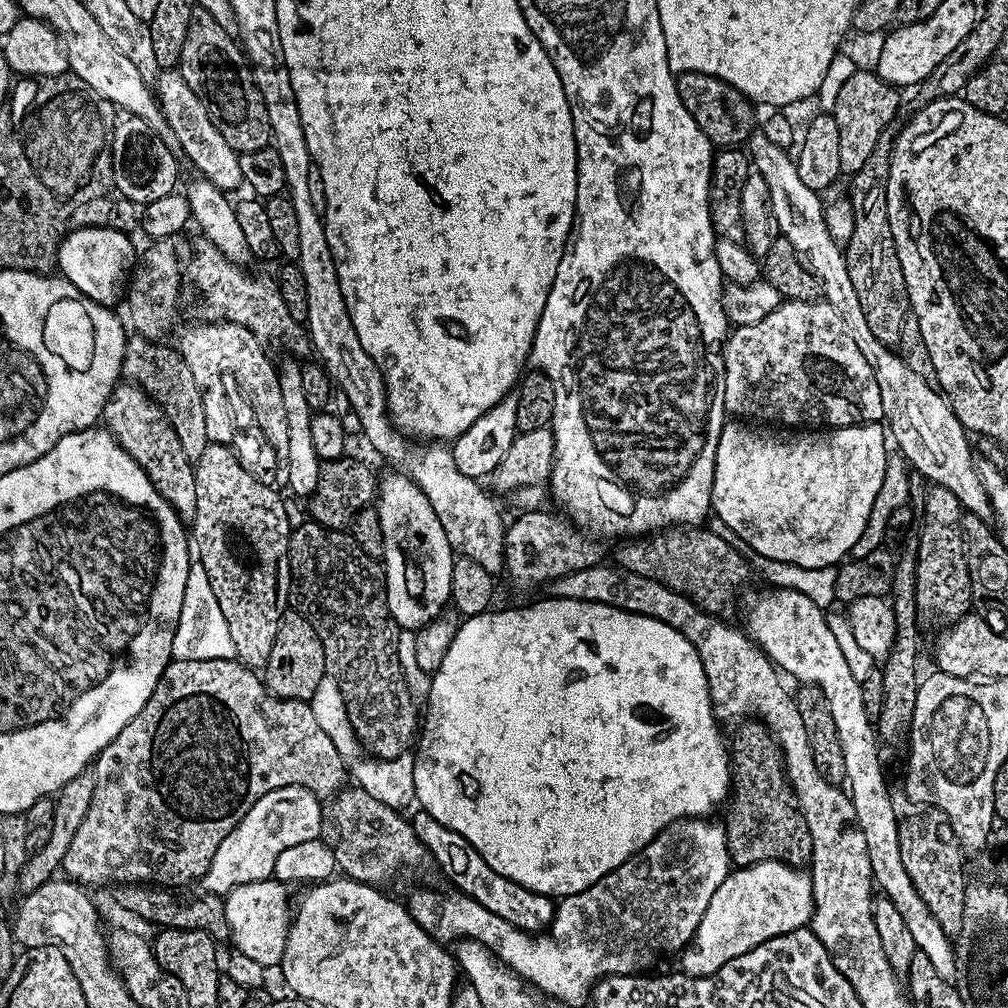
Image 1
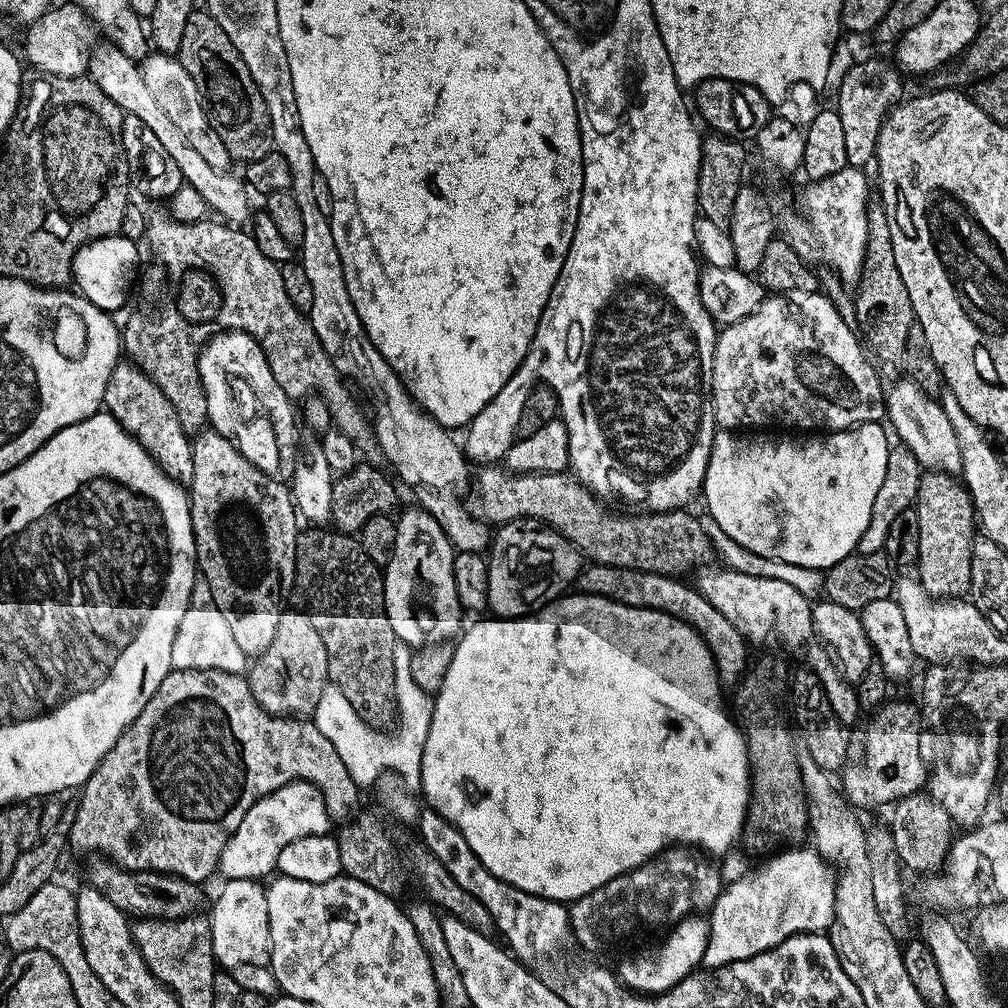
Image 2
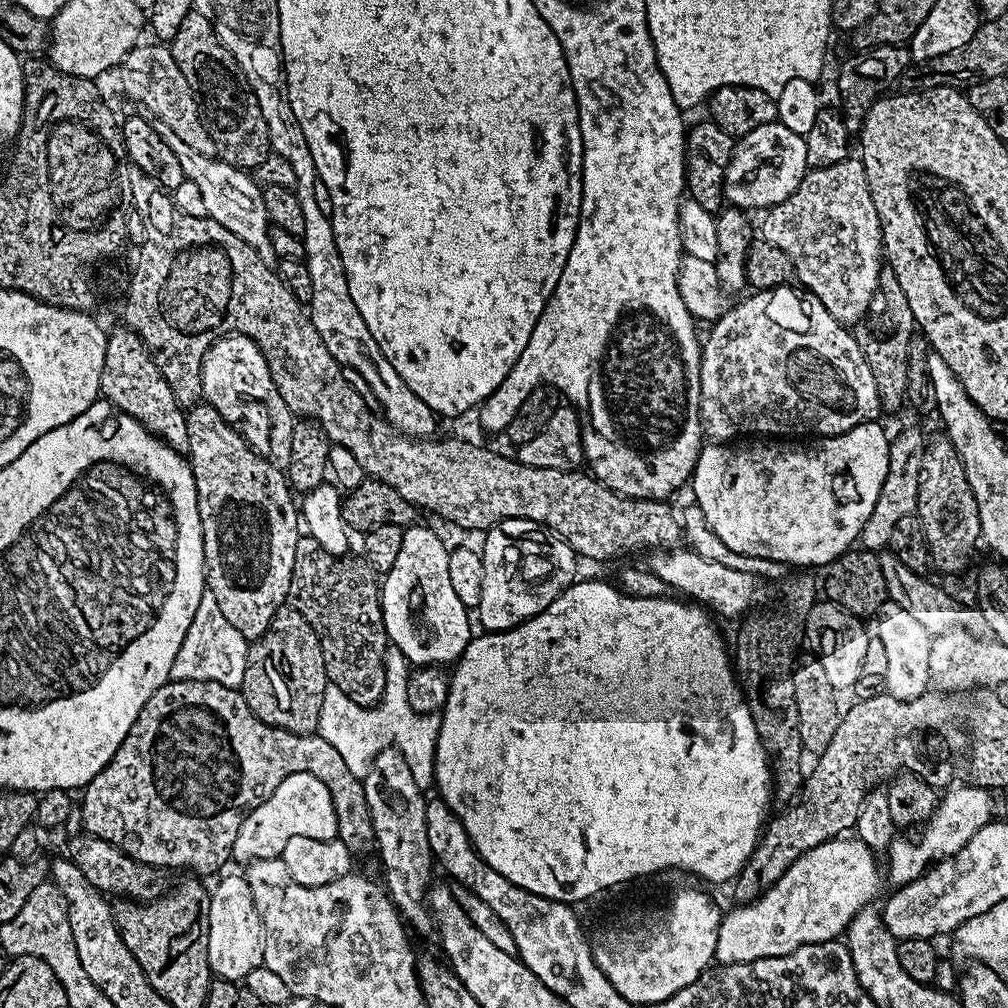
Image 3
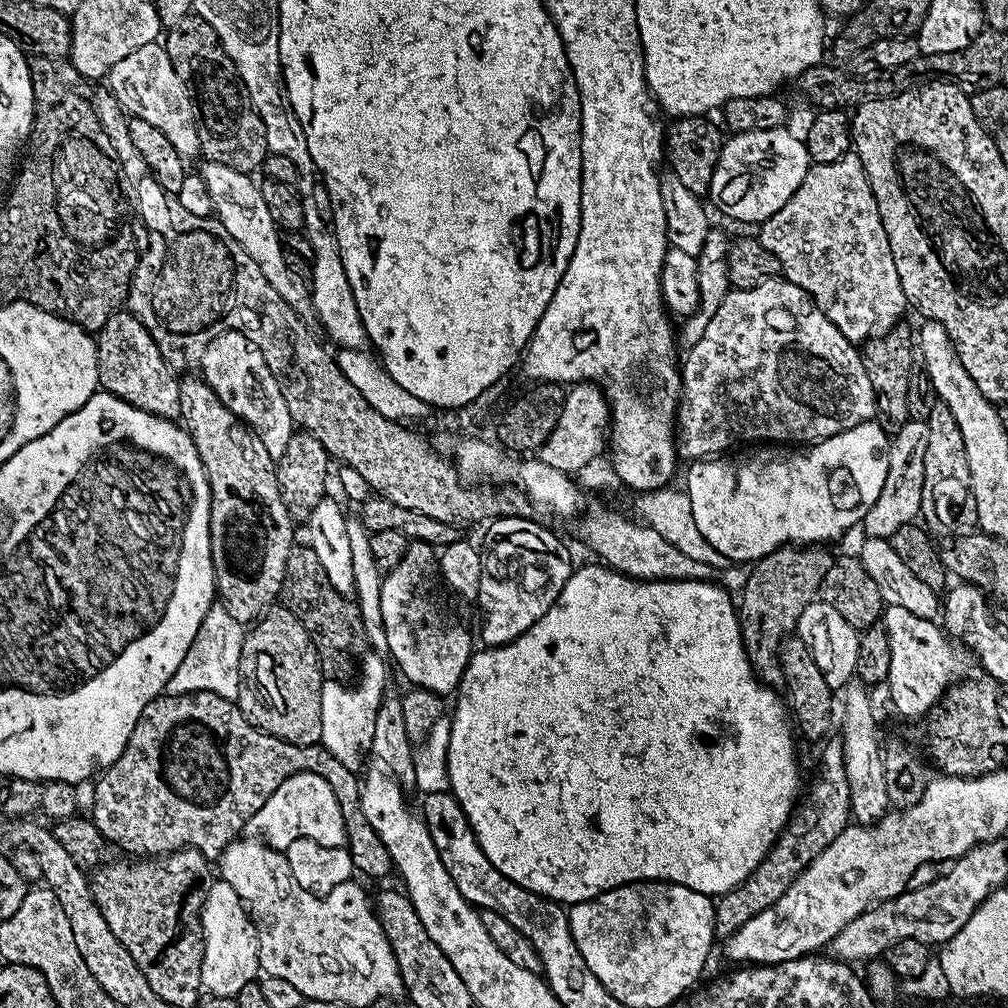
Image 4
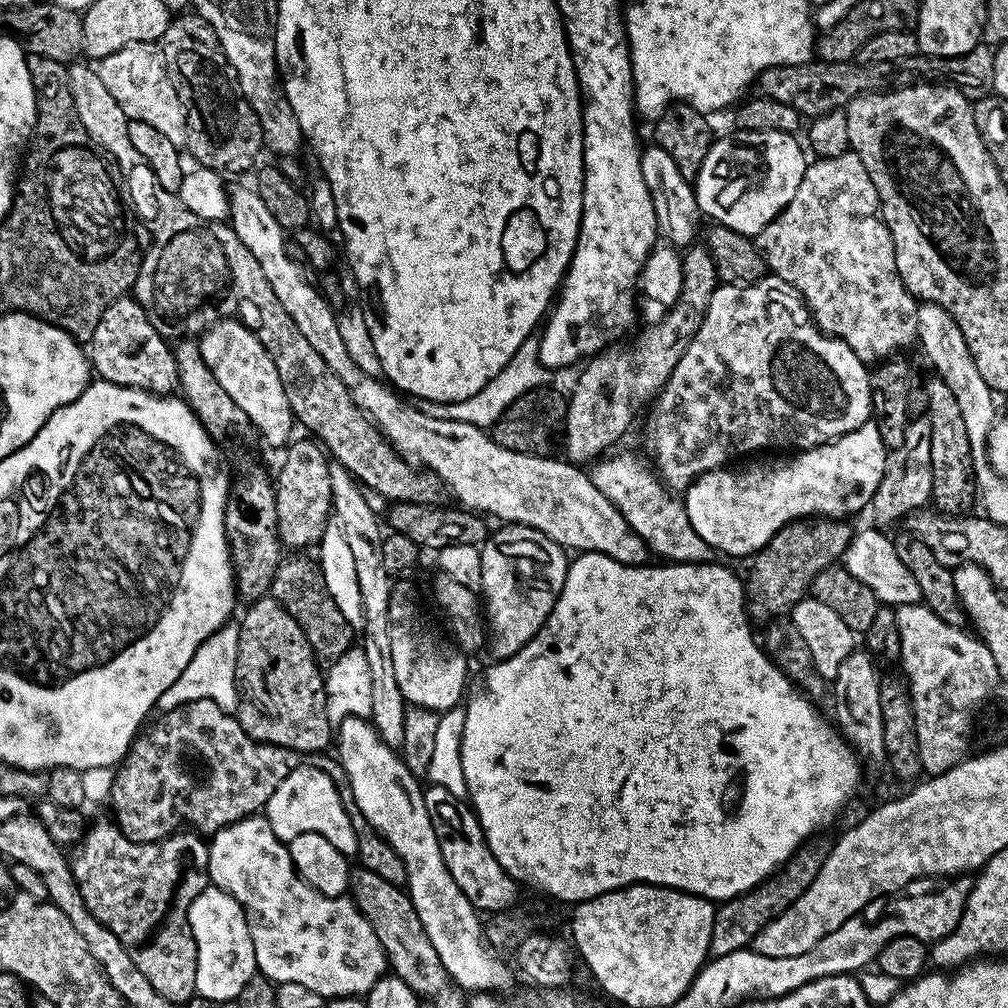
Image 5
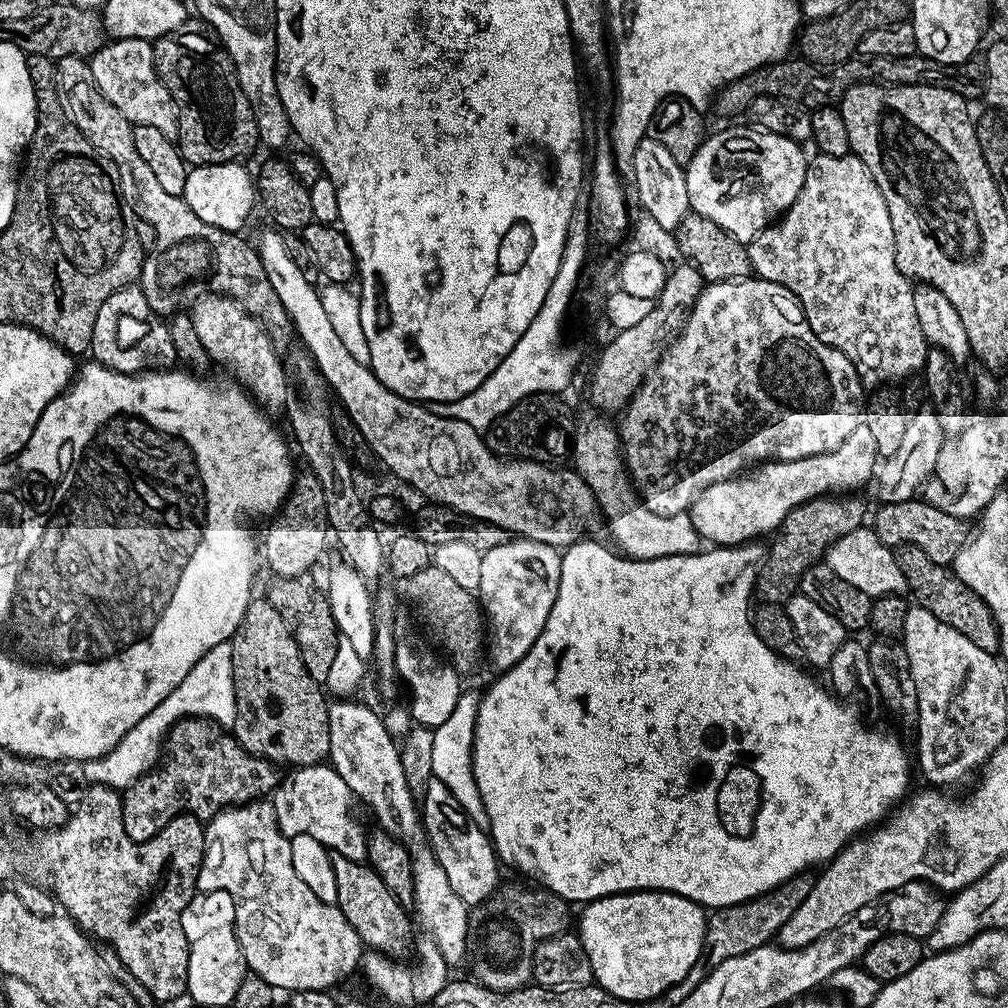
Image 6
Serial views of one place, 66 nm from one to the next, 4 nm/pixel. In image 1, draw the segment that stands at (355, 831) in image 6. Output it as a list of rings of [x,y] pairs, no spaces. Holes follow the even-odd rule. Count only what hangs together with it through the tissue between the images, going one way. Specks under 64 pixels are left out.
[[[286,786],[262,794],[262,798],[250,806],[246,818],[242,818],[242,822],[222,838],[222,846],[214,850],[214,858],[202,877],[203,891],[227,894],[243,884],[269,879],[276,871],[278,854],[282,854],[286,846],[321,839],[323,822],[322,801],[310,790]]]

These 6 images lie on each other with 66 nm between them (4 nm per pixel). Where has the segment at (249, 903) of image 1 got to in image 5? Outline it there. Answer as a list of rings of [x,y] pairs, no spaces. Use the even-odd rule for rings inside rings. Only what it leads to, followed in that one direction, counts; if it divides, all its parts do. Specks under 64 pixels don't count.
[[[209,886],[190,902],[188,925],[196,943],[196,995],[225,1005],[235,1001],[242,986],[258,972],[244,907],[224,889]]]

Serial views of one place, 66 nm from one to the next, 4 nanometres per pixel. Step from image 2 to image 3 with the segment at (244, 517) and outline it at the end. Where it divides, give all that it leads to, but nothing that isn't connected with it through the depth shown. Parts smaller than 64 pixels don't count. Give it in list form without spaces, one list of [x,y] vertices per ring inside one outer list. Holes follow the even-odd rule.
[[[201,402],[195,404],[193,408],[187,409],[186,415],[188,418],[186,422],[186,430],[188,431],[186,459],[192,466],[192,473],[196,479],[196,489],[198,490],[198,514],[202,522],[206,588],[214,598],[214,602],[218,602],[218,610],[222,610],[222,614],[226,614],[226,622],[230,622],[230,626],[234,626],[234,630],[238,630],[238,634],[242,634],[245,640],[255,642],[268,629],[276,611],[279,608],[285,607],[288,599],[290,578],[294,570],[294,554],[296,553],[296,547],[302,535],[302,516],[298,511],[297,501],[296,504],[292,501],[294,492],[289,485],[287,475],[281,469],[276,468],[269,460],[269,457],[259,456],[255,453],[244,440],[240,431],[229,424],[227,420],[224,420],[222,414],[218,414],[218,410],[214,410],[214,406],[210,406],[206,402]]]

